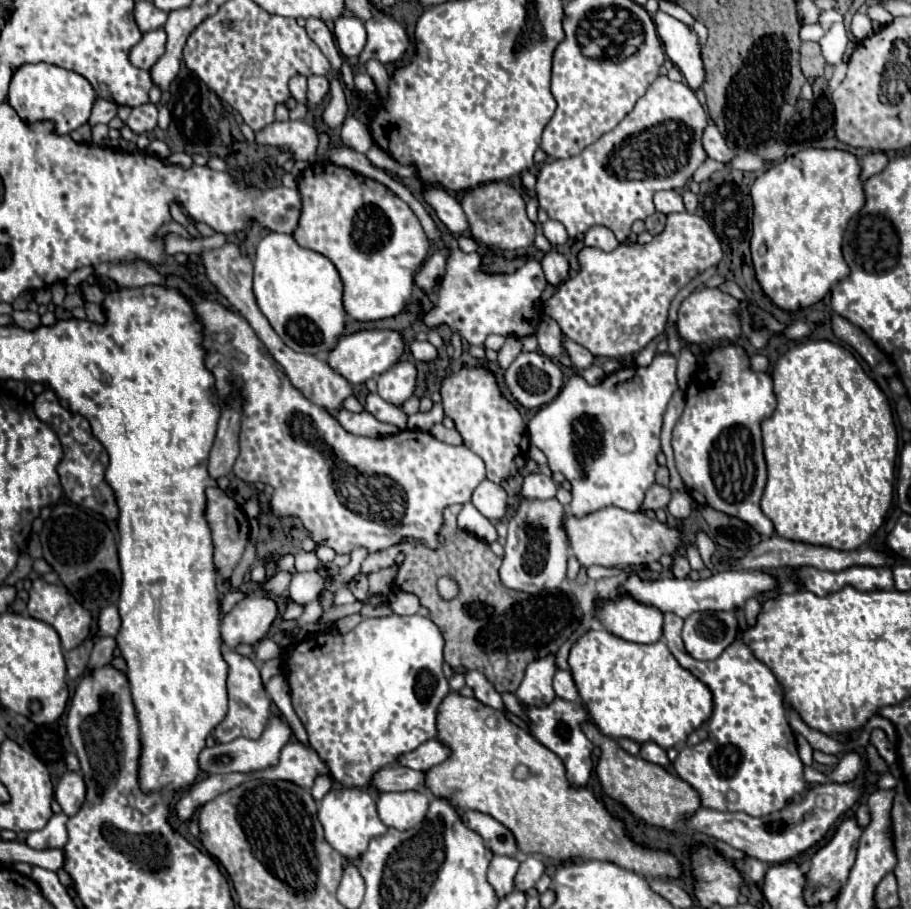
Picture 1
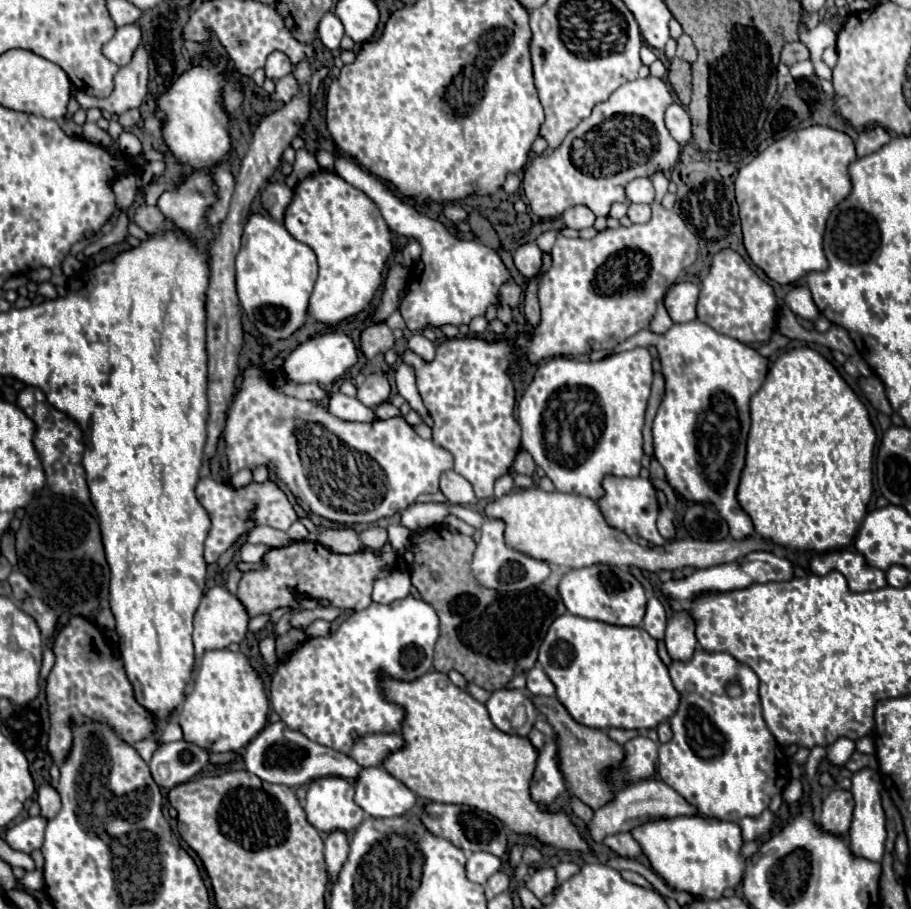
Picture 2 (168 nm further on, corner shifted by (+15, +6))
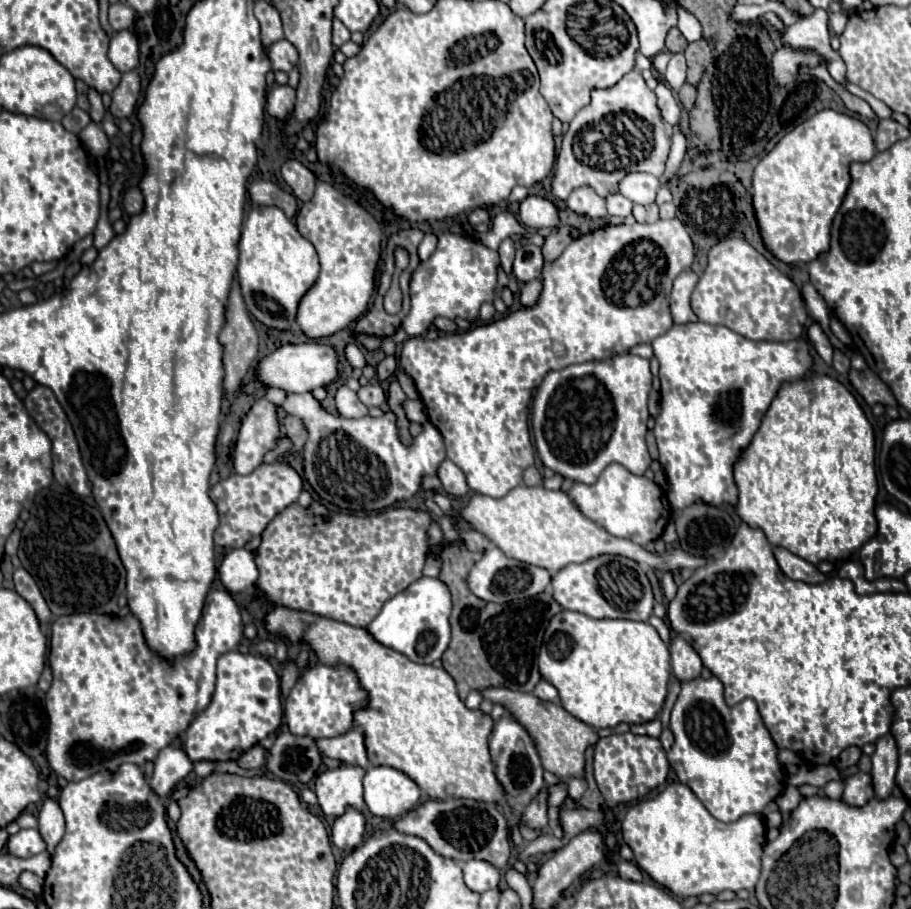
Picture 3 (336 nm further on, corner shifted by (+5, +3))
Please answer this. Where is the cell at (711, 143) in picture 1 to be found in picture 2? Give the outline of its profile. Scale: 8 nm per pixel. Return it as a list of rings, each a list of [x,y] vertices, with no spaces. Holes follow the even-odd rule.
[[[674,101],[672,105],[668,105],[668,109],[664,111],[664,123],[668,125],[668,131],[672,133],[672,137],[680,145],[686,145],[686,143],[692,141],[690,117],[688,117],[686,109],[682,109],[682,105],[678,101]]]

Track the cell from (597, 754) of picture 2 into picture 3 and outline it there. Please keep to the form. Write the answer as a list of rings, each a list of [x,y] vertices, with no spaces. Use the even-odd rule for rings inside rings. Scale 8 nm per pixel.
[[[488,688],[482,690],[482,696],[492,700],[494,704],[504,704],[508,712],[512,712],[512,716],[530,732],[530,736],[536,742],[538,754],[542,758],[542,766],[560,776],[560,778],[584,778],[584,768],[586,768],[586,750],[590,746],[596,746],[600,736],[598,732],[584,724],[582,720],[574,718],[570,712],[566,712],[560,704],[554,702],[544,702],[540,698],[536,698],[534,694],[526,694],[526,692],[514,692],[508,688]]]

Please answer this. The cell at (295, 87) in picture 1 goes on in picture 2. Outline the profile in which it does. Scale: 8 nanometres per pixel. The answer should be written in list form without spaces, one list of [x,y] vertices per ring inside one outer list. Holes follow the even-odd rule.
[[[276,51],[276,53],[268,55],[264,71],[266,71],[266,77],[270,77],[272,81],[278,81],[278,79],[282,79],[282,77],[286,77],[286,75],[292,73],[292,63],[290,63],[290,59],[288,59],[286,53]]]

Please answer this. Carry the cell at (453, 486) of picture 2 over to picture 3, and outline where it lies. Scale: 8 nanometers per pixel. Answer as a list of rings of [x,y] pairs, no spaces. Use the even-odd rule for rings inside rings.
[[[444,460],[438,468],[438,478],[442,480],[442,486],[444,490],[450,494],[450,496],[456,496],[456,498],[462,498],[470,492],[470,486],[466,482],[466,476],[464,472],[450,460]]]

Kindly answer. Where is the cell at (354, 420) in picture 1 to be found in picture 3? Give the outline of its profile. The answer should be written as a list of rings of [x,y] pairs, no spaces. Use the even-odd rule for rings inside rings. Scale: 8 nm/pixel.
[[[342,386],[336,394],[336,408],[344,418],[364,418],[368,416],[368,408],[358,400],[356,392],[348,386]]]

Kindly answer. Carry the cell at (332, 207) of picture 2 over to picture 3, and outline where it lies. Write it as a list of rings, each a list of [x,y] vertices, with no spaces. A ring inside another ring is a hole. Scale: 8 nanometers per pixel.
[[[318,182],[312,200],[296,214],[298,232],[310,240],[320,256],[320,276],[298,306],[298,324],[308,338],[326,338],[344,330],[366,314],[376,288],[376,270],[382,250],[382,228],[354,198],[328,182]]]

